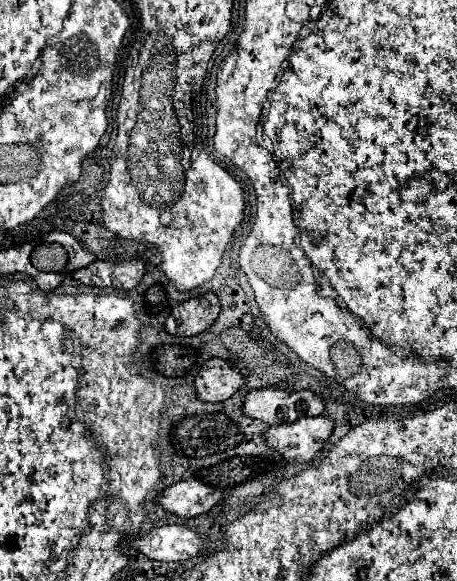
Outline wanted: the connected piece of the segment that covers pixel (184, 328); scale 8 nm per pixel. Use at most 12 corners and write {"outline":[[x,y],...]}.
{"outline":[[205,292],[175,306],[165,330],[201,334],[217,320],[221,302]]}

